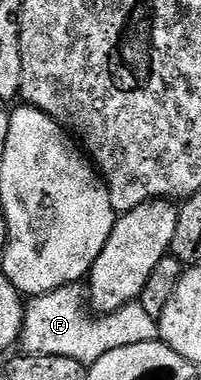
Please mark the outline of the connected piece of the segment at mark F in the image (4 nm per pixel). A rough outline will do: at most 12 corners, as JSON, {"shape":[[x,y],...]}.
{"shape":[[83,285],[25,305],[19,349],[85,364],[159,339],[139,301],[91,316]]}

